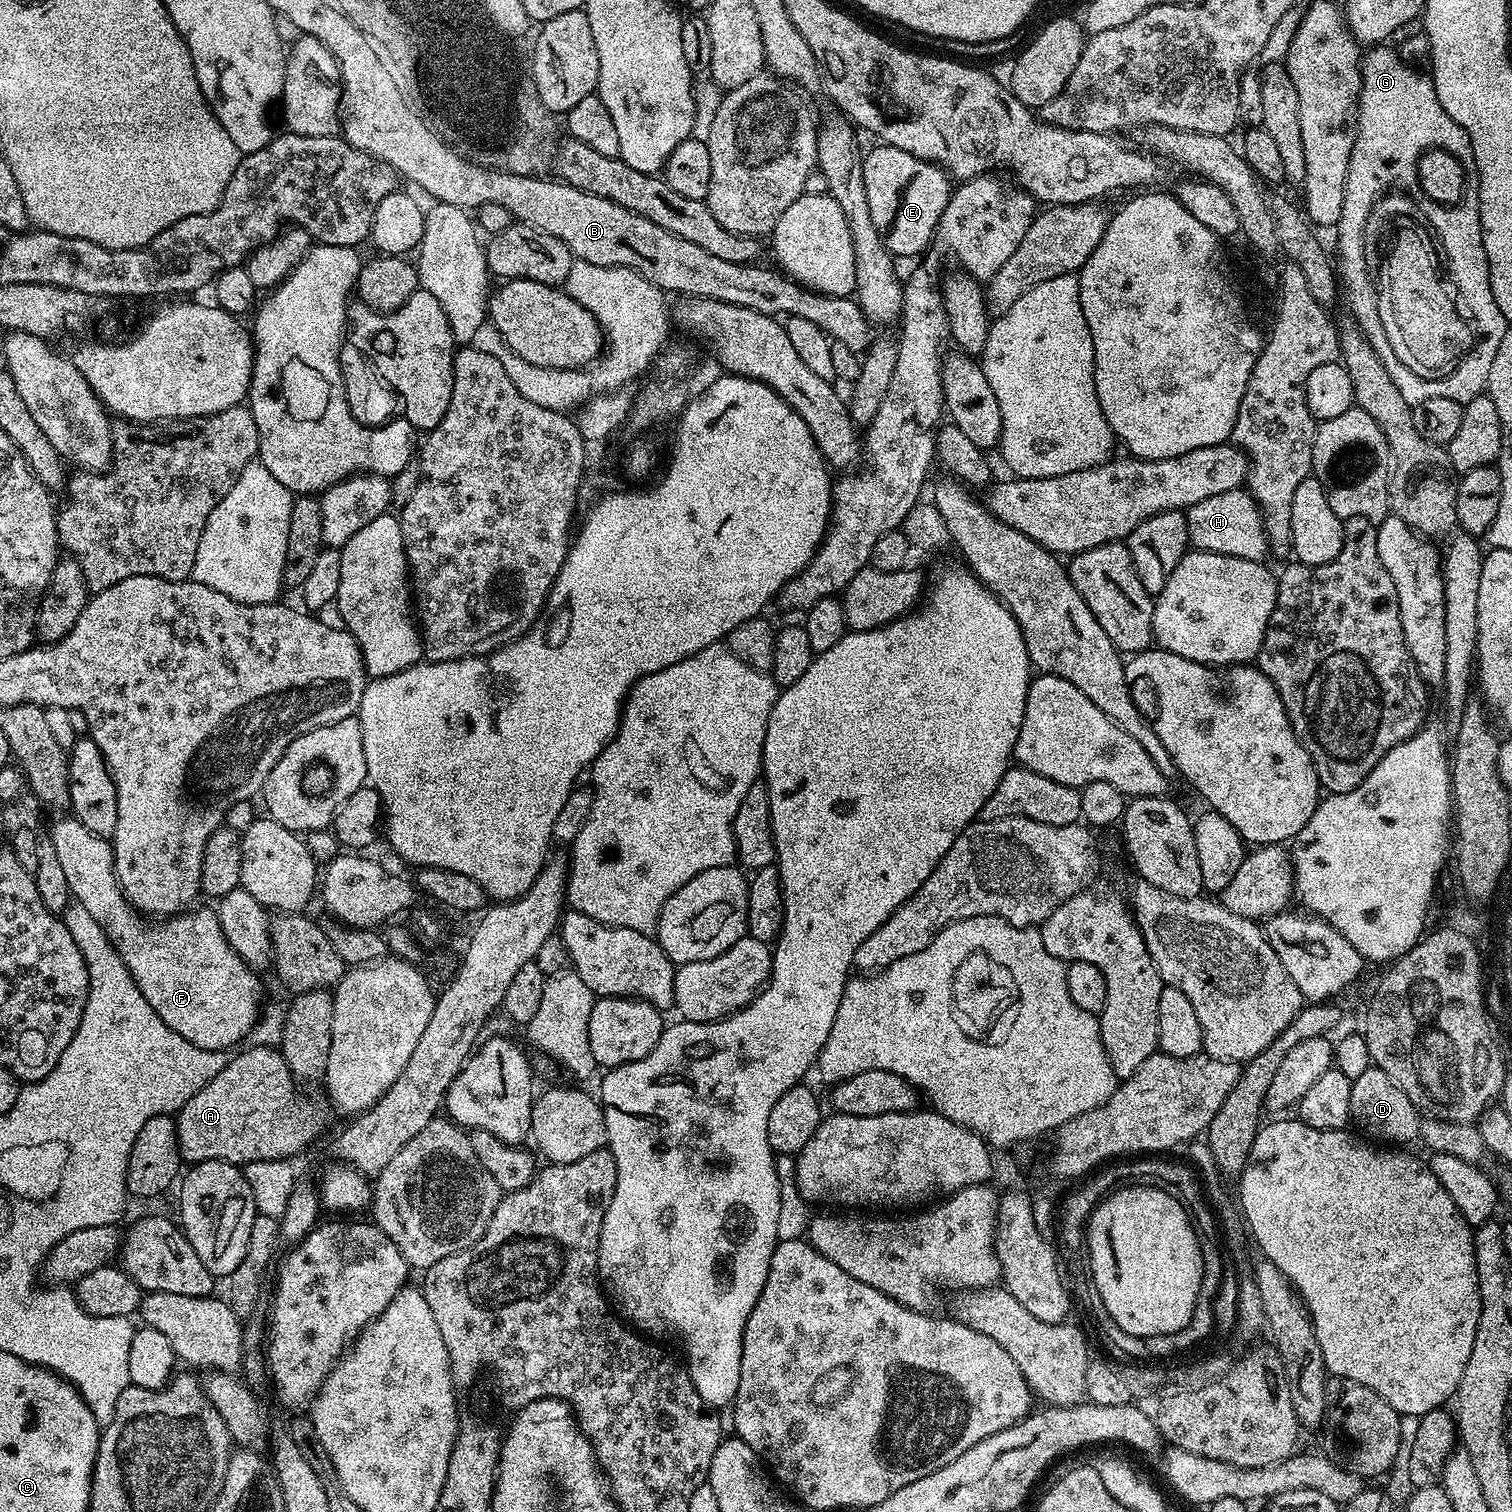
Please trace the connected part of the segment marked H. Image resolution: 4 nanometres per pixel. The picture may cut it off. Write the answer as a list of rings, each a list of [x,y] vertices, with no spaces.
[[[1243,487],[1234,490],[1226,490],[1226,494],[1214,494],[1214,498],[1205,498],[1194,506],[1186,509],[1188,518],[1188,543],[1197,552],[1213,552],[1214,554],[1226,554],[1230,558],[1242,558],[1243,560],[1265,559],[1269,555],[1268,535],[1264,529],[1264,516],[1260,513],[1260,507],[1255,498]]]

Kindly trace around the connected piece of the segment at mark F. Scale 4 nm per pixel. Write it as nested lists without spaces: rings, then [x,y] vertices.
[[[74,818],[53,820],[56,821],[52,824],[50,839],[54,842],[54,851],[66,873],[69,893],[75,903],[86,906],[86,910],[94,914],[94,922],[106,930],[110,942],[118,950],[122,962],[126,962],[146,1002],[154,1006],[158,1018],[162,1018],[166,1026],[202,1050],[228,1052],[237,1047],[235,1044],[239,1040],[247,1041],[256,1021],[260,1019],[262,1001],[265,999],[264,988],[256,977],[259,976],[257,969],[247,964],[227,941],[226,934],[220,928],[217,909],[196,906],[175,916],[149,918],[124,897],[124,890],[116,877],[116,856],[111,843],[105,837],[86,830],[86,826]]]

